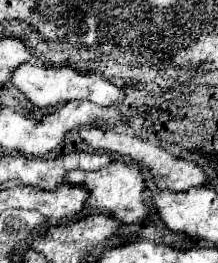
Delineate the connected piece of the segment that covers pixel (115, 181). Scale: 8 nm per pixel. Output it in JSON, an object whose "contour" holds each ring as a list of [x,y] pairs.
{"contour":[[[116,160],[110,166],[106,166],[106,168],[98,170],[98,172],[92,172],[92,174],[70,172],[66,182],[70,182],[70,184],[86,184],[88,190],[90,190],[88,206],[90,208],[98,208],[100,212],[112,214],[112,216],[116,216],[124,224],[142,222],[146,218],[146,214],[148,214],[146,196],[144,196],[148,192],[148,186],[146,186],[144,174],[142,174],[138,164],[126,164],[122,160]]]}

